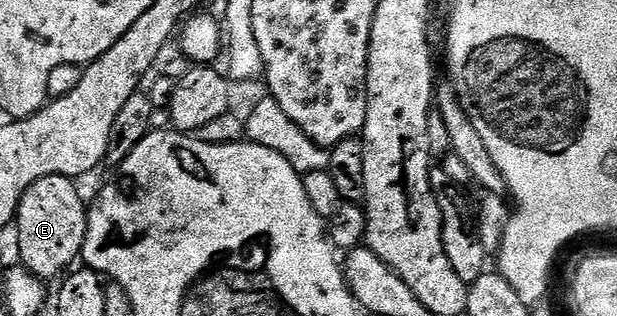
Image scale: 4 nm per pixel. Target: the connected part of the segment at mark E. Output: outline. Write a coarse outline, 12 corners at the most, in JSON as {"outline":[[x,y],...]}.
{"outline":[[68,175],[18,206],[21,266],[43,281],[73,268],[88,203]]}

